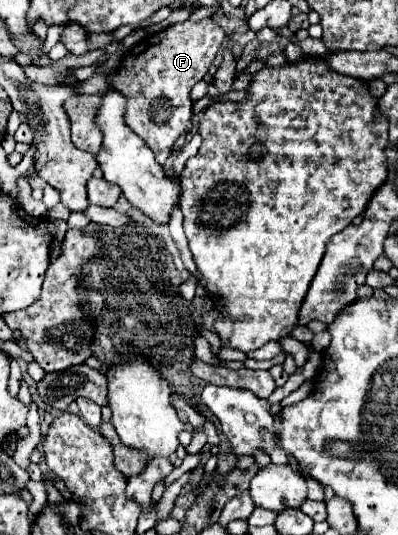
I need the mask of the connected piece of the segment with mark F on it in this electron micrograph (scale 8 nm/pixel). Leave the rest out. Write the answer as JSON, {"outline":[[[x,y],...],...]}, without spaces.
{"outline":[[[213,18],[173,24],[137,42],[127,52],[119,72],[111,78],[111,86],[119,86],[127,96],[125,122],[155,152],[159,164],[165,164],[175,140],[185,128],[191,128],[193,102],[189,92],[207,74],[223,40],[225,32]]]}

